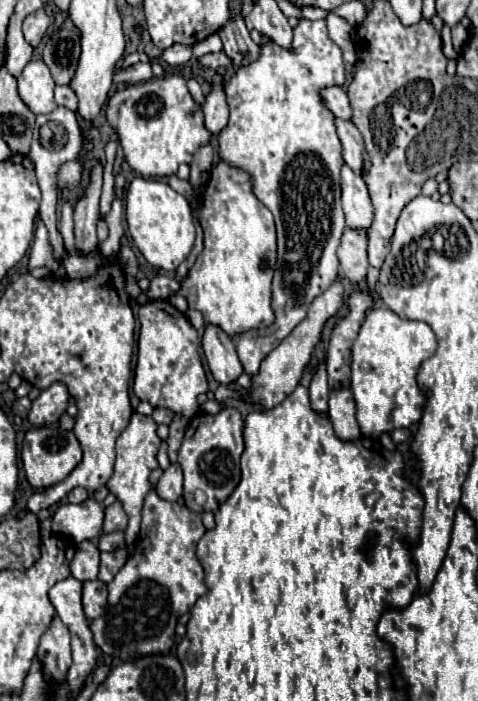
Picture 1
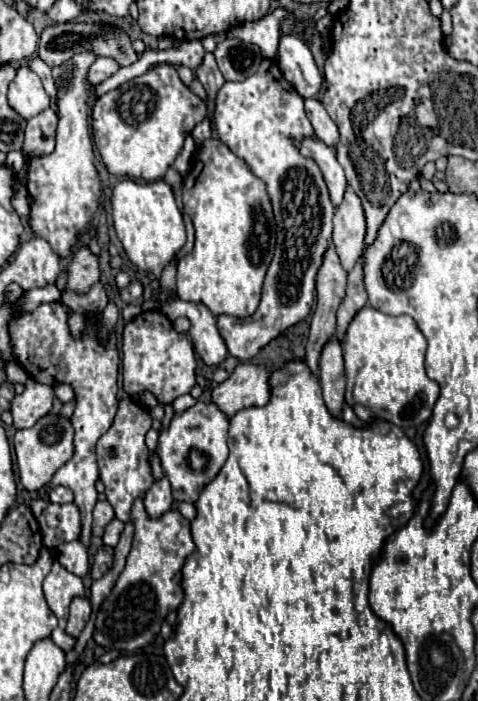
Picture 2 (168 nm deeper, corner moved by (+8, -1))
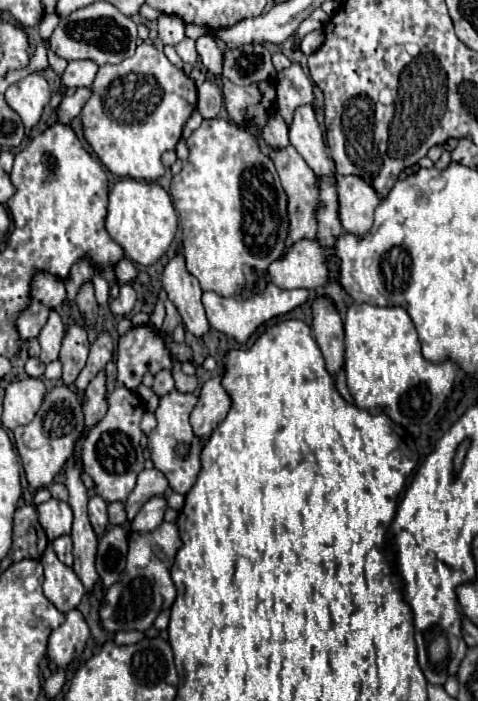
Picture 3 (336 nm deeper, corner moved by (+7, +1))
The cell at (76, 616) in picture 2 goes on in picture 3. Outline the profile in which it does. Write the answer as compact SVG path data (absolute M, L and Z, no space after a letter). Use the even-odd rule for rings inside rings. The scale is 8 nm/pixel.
M70 610L66 620L52 630L48 638L48 668L54 670L58 666L68 666L76 656L82 654L88 636L90 628L80 610Z

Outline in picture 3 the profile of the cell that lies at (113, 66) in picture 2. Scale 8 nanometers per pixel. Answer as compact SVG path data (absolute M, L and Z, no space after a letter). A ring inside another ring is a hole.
M80 60L80 62L68 62L68 68L62 76L62 84L66 88L78 88L78 86L90 86L96 78L98 64Z

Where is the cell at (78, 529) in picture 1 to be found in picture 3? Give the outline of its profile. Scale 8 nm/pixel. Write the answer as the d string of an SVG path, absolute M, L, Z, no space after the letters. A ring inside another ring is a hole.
M50 498L48 502L38 506L38 518L40 518L40 524L46 530L50 542L72 532L74 514L72 514L72 508L68 506L68 502Z

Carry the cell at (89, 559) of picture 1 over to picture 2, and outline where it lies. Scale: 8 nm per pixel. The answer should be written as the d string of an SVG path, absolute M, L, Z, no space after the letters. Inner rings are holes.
M67 542L63 544L63 548L59 548L57 552L57 560L73 574L77 576L85 576L89 572L89 560L87 560L87 548L79 542Z

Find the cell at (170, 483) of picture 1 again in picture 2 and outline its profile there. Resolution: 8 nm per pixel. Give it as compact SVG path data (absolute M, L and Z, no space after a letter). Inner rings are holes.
M161 478L157 482L153 482L153 486L149 488L149 492L145 494L145 512L147 516L163 516L163 512L171 510L173 504L173 496L171 496L171 486L167 478Z

